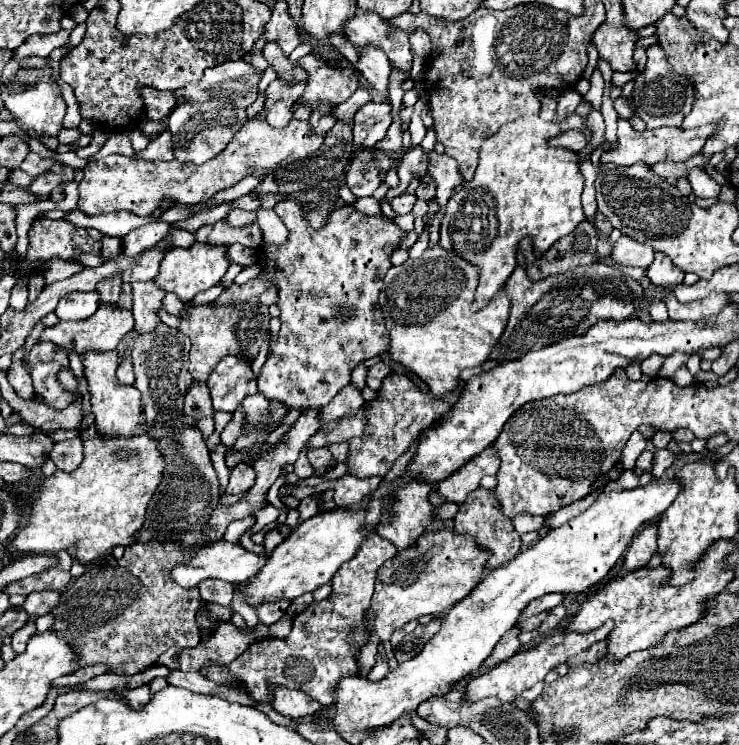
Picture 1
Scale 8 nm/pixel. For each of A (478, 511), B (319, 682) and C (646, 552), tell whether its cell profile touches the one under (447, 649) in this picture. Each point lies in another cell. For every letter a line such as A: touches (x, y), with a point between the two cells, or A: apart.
A: touches (506, 561)
B: touches (336, 687)
C: touches (635, 536)

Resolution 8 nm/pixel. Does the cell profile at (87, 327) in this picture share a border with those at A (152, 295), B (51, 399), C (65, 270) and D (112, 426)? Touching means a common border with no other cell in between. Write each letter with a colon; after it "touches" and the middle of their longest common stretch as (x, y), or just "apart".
A: touches (133, 319)
B: touches (56, 344)
C: apart
D: touches (97, 350)

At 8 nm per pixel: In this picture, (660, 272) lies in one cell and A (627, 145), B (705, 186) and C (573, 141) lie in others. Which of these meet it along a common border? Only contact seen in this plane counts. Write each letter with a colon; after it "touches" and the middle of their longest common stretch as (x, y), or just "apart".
A: apart
B: apart
C: apart

